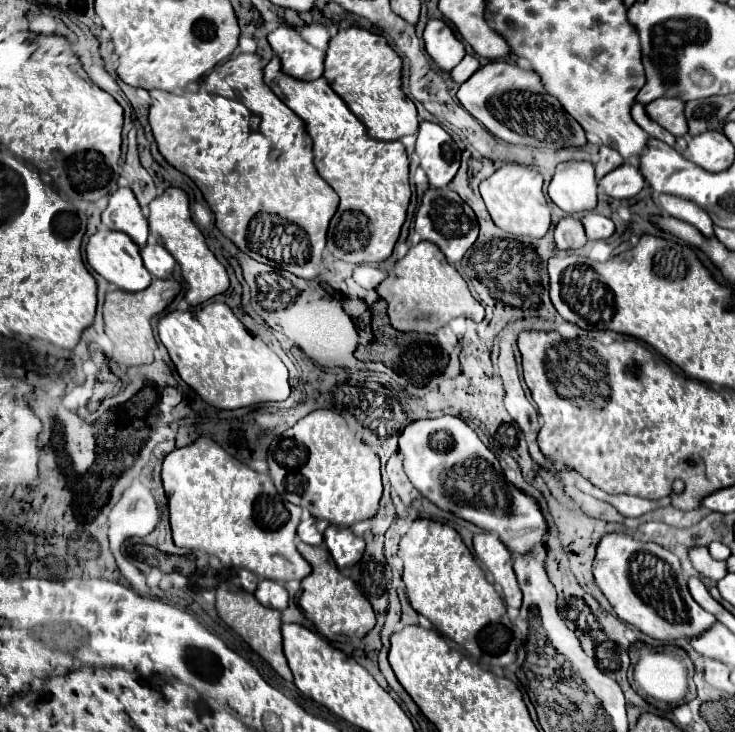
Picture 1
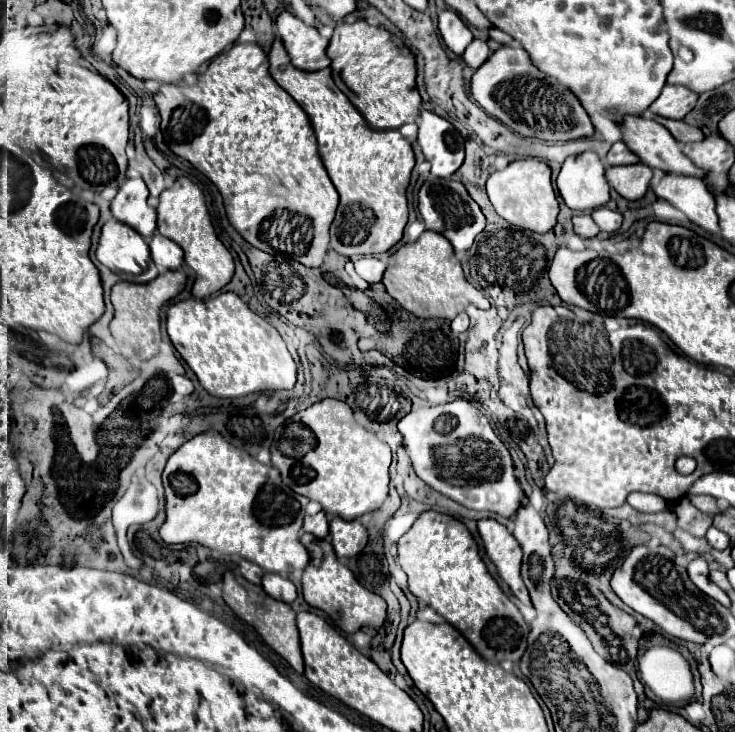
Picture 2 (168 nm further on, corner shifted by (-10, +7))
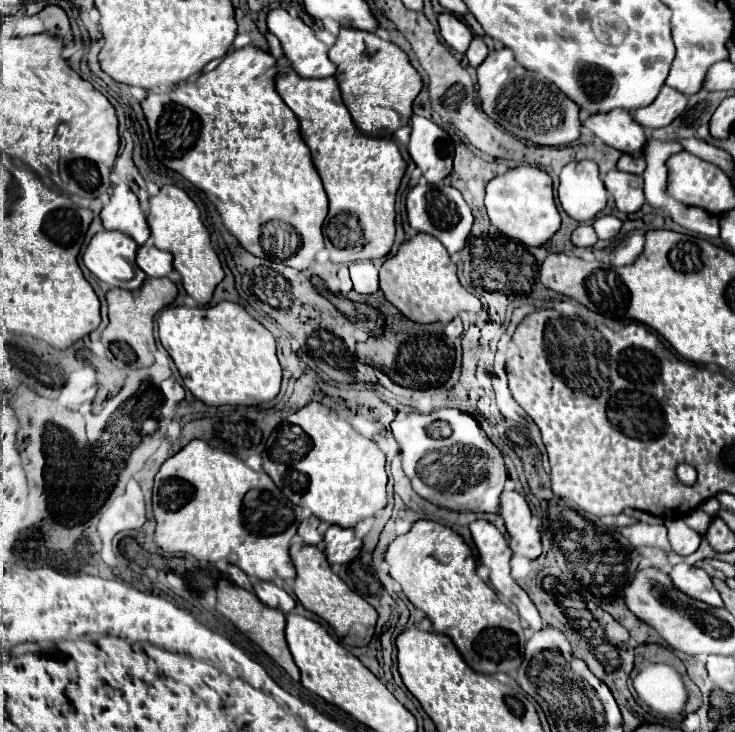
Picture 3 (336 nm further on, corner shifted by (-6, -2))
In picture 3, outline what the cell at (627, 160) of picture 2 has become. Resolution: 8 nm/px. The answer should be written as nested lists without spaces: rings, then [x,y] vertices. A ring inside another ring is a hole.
[[[623,154],[617,162],[617,170],[629,172],[629,174],[643,174],[645,172],[645,158]]]

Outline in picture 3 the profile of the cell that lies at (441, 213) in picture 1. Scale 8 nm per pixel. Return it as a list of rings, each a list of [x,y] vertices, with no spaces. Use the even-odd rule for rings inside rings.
[[[419,184],[407,194],[407,218],[415,232],[425,232],[435,236],[449,254],[455,254],[465,248],[471,226],[473,226],[473,214],[467,202],[463,200],[461,192],[453,186],[435,186],[435,184]]]

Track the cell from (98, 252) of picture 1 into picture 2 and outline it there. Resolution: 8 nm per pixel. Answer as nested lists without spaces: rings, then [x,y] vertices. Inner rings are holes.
[[[117,219],[103,225],[95,257],[111,271],[133,277],[135,283],[149,283],[159,275],[143,237]]]

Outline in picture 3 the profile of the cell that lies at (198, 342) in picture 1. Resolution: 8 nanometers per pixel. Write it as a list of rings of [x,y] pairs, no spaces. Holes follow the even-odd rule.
[[[233,302],[217,306],[169,306],[161,312],[159,340],[173,358],[185,388],[209,406],[257,406],[279,394],[283,368],[277,358],[275,338],[247,310]]]

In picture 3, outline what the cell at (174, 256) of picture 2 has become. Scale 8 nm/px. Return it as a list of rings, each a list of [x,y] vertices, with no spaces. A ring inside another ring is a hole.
[[[147,242],[137,250],[137,264],[147,276],[163,278],[173,270],[173,256],[155,248],[153,242]]]

